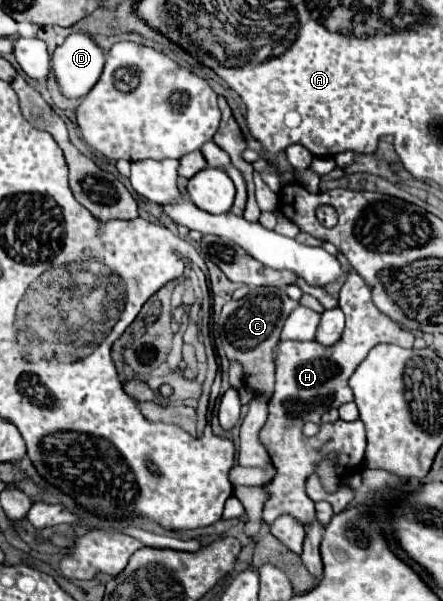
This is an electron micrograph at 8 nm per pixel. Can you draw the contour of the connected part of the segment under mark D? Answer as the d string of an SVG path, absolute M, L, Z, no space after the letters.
M72 31L64 39L64 43L54 49L54 55L52 55L52 73L60 83L62 95L70 99L82 99L96 85L104 67L104 59L106 59L106 53L86 31Z

